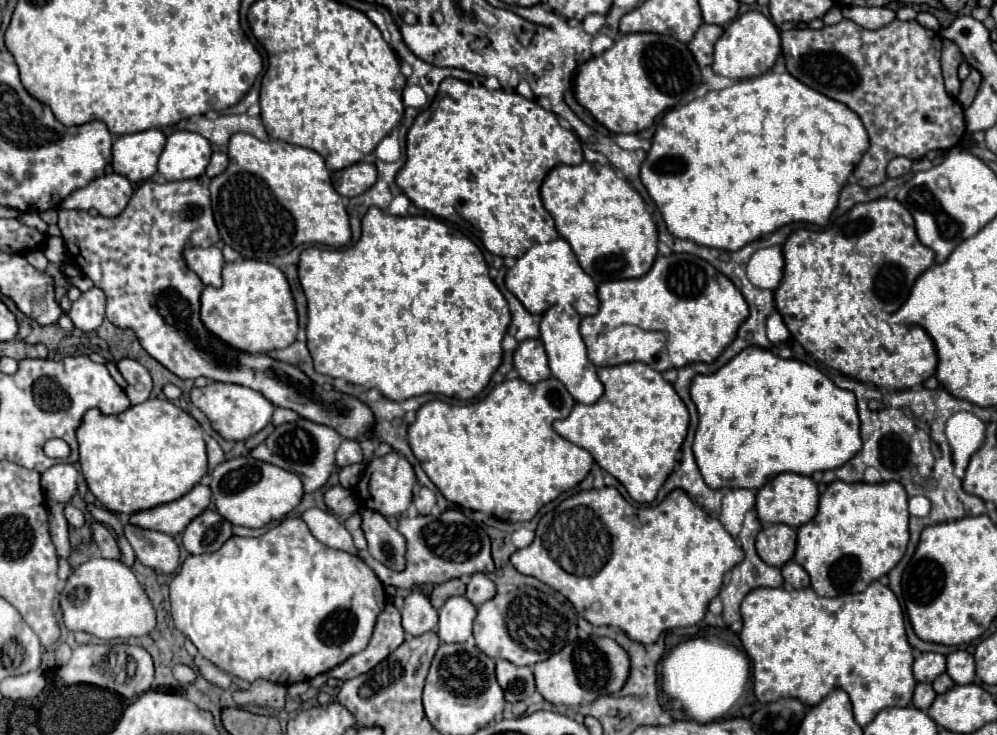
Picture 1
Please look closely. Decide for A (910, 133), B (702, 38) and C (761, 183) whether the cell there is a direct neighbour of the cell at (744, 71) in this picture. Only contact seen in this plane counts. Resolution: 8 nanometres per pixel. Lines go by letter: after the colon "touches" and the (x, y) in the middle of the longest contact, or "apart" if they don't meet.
A: touches (780, 42)
B: touches (714, 45)
C: touches (754, 76)

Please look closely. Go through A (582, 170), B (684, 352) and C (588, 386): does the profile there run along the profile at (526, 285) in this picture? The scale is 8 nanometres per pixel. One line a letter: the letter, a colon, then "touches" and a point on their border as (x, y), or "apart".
A: touches (577, 260)
B: touches (598, 303)
C: touches (565, 301)

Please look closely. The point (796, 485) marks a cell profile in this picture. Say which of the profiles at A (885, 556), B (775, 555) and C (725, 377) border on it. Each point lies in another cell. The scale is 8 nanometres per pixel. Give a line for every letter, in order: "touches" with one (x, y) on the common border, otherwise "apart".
A: touches (815, 510)
B: touches (781, 523)
C: touches (783, 472)

